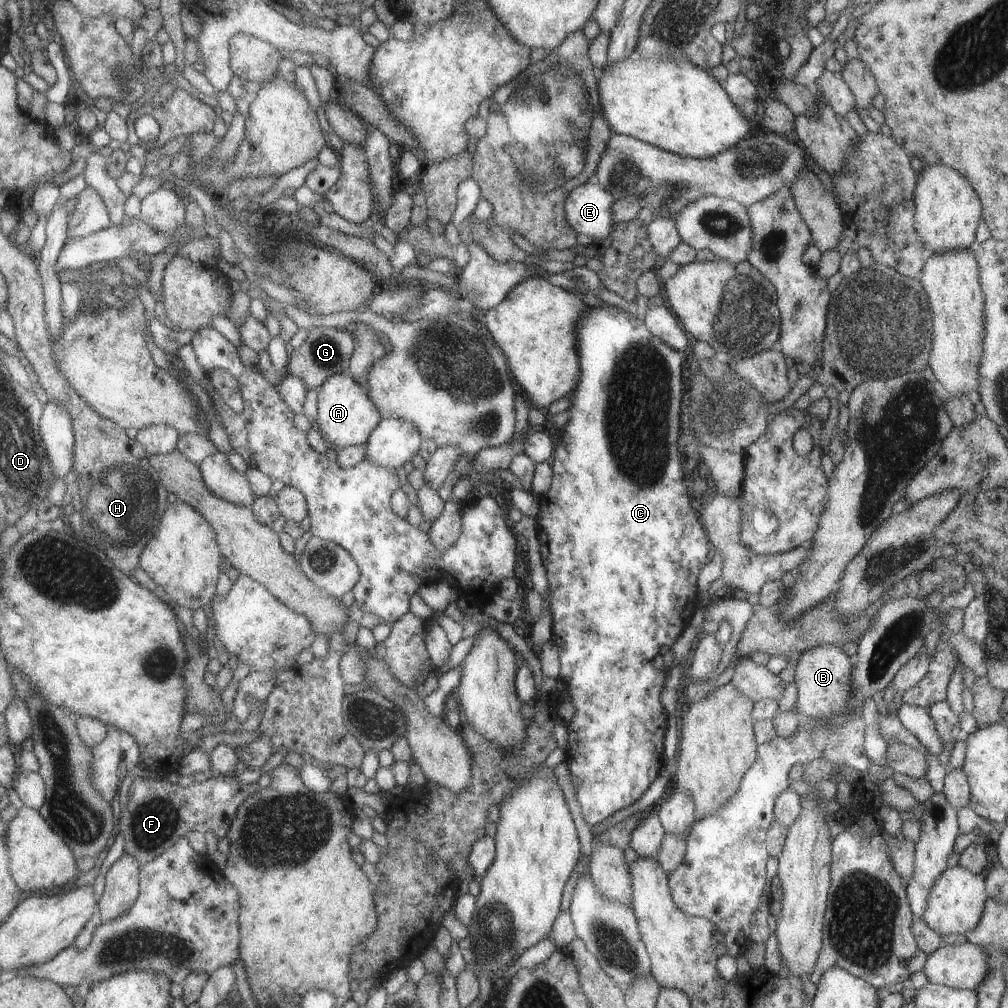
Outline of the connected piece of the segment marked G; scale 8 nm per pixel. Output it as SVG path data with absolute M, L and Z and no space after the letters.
M313 326L305 341L297 349L289 348L286 370L289 375L303 380L305 389L317 390L329 376L347 373L352 356L353 340L351 329L335 329L325 326Z

